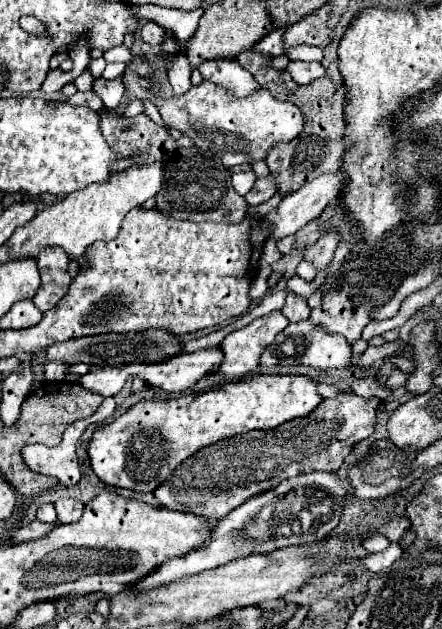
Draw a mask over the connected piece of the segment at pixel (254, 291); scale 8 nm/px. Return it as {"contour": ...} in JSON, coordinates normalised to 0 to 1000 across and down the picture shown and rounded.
{"contour":[[[595,424],[586,428],[581,440],[568,452],[568,474],[595,474],[604,467],[604,442],[615,434],[613,424]]]}

